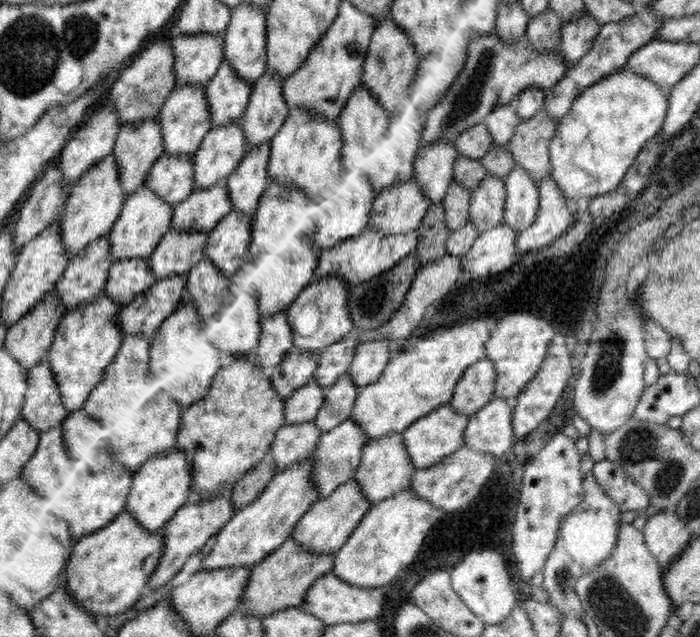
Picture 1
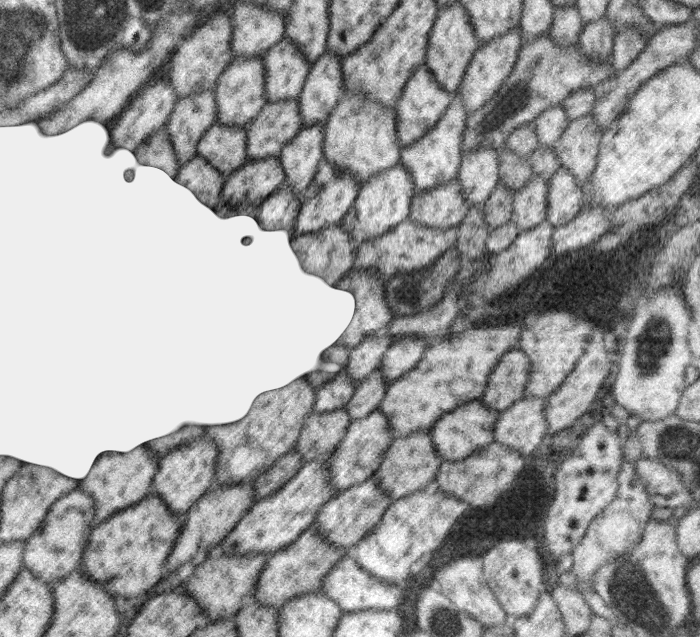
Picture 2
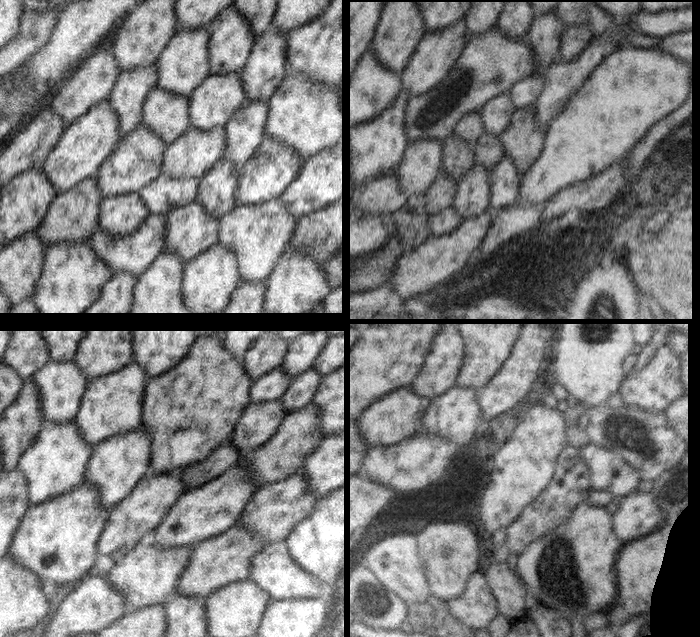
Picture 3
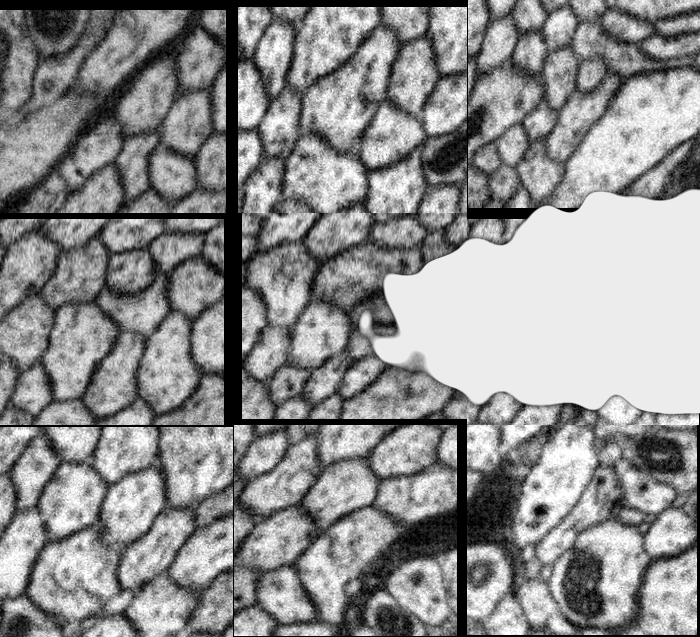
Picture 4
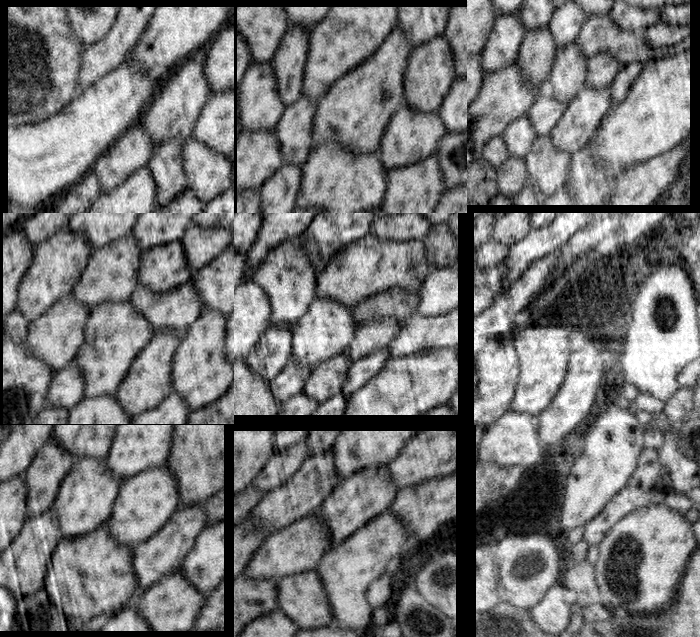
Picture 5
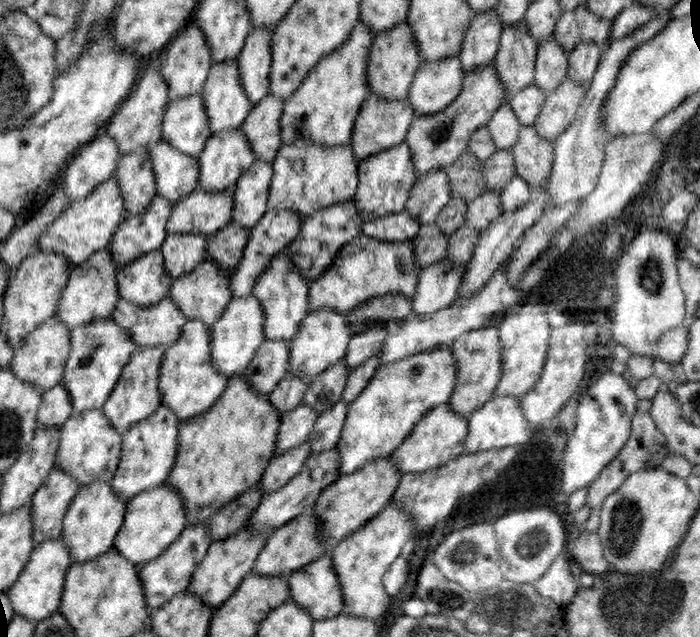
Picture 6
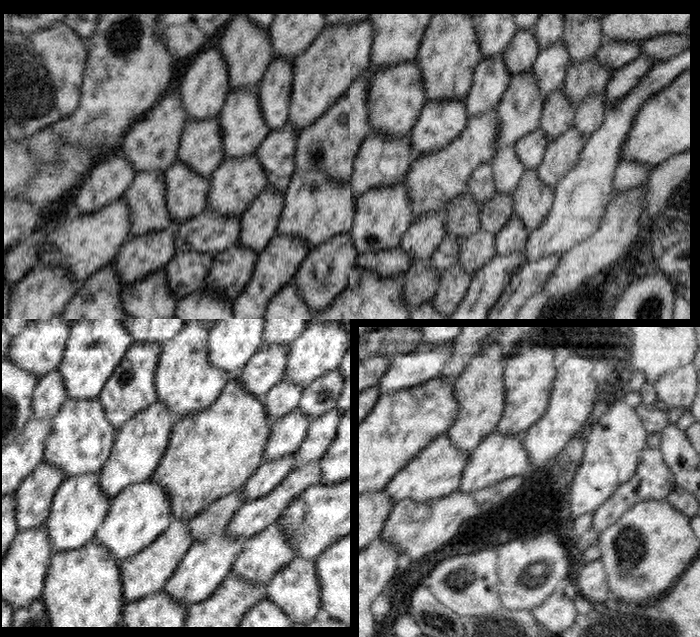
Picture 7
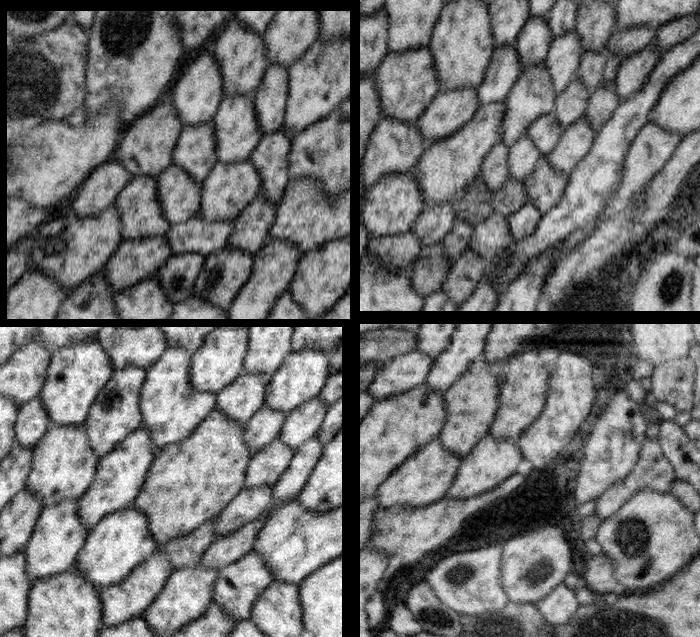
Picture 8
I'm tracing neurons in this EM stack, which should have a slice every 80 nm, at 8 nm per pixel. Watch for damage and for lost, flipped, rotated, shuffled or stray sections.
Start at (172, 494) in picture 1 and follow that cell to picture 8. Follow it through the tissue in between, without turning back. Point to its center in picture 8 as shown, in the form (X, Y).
(116, 544)

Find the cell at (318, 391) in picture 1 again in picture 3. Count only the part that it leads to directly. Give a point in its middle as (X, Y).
(270, 387)

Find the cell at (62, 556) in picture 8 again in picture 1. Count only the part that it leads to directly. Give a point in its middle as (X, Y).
(95, 490)

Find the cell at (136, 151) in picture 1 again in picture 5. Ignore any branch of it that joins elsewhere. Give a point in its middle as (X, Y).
(165, 164)

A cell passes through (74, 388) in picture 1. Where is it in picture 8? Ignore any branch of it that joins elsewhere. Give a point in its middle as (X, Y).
(77, 372)

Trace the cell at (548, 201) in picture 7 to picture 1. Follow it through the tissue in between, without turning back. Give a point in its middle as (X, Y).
(530, 148)

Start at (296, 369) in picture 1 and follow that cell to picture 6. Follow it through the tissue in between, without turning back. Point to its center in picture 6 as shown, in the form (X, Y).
(289, 394)

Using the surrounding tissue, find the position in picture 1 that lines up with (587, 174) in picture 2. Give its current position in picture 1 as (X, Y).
(536, 179)

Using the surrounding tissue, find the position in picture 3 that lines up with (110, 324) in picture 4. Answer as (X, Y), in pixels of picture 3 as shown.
(94, 273)

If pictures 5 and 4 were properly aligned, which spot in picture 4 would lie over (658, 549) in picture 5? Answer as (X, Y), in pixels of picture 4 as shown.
(614, 559)

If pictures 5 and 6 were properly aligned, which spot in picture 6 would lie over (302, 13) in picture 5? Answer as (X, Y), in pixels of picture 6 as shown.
(271, 0)

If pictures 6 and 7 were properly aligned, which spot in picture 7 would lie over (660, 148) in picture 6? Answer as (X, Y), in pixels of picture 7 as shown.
(666, 194)

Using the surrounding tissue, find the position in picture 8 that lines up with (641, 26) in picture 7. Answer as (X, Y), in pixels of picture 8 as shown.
(661, 4)

